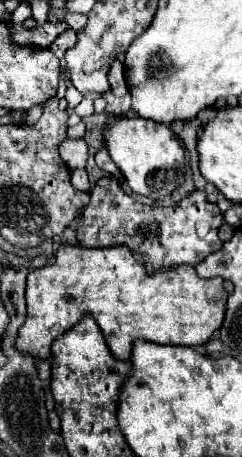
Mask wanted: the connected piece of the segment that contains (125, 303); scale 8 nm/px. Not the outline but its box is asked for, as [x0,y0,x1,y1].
[16,244,226,360]

